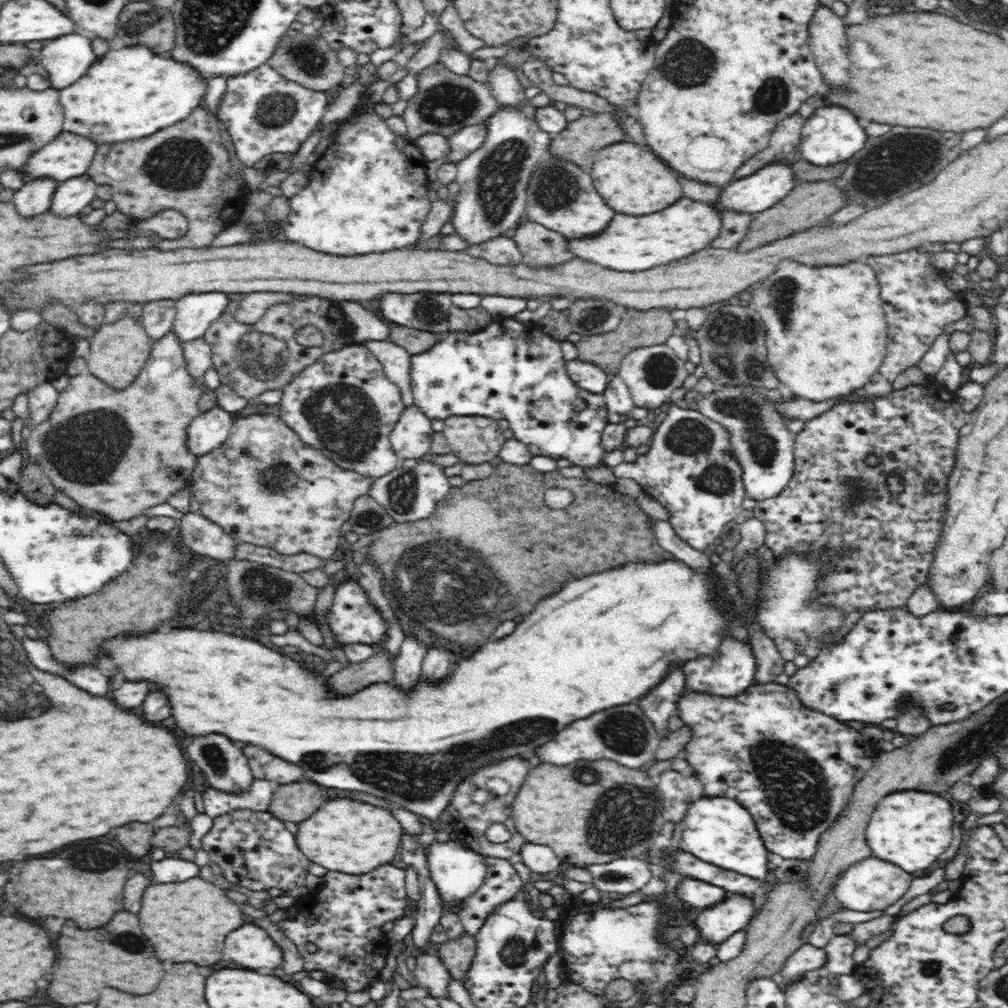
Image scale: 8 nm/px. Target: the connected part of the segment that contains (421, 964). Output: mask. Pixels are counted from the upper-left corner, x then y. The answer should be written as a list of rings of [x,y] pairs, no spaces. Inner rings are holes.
[[[420,952],[416,959],[414,970],[415,980],[418,987],[426,988],[429,996],[434,999],[450,998],[448,995],[451,975],[440,957],[433,956],[429,952]]]

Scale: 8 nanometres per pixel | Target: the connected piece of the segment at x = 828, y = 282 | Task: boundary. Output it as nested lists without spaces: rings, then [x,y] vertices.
[[[863,259],[847,265],[821,267],[782,260],[766,280],[757,283],[772,290],[772,300],[762,302],[762,306],[756,308],[766,326],[768,362],[775,377],[786,384],[796,397],[822,402],[852,395],[868,385],[868,380],[886,356],[888,334],[880,285],[870,265]]]

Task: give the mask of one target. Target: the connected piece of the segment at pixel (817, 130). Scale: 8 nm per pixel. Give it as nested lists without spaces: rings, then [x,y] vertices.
[[[824,106],[817,110],[805,120],[801,130],[802,156],[816,166],[835,165],[836,162],[848,160],[852,154],[856,154],[866,142],[864,128],[858,124],[856,116],[850,114],[844,108],[838,106]]]

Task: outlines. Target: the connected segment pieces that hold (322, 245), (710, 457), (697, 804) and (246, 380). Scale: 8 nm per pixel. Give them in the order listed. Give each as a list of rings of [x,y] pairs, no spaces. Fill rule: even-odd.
[[[366,93],[358,102],[358,116],[342,121],[331,137],[328,148],[308,170],[310,182],[290,199],[291,212],[281,232],[290,242],[324,250],[323,254],[371,254],[398,250],[414,244],[422,244],[420,231],[426,215],[430,212],[428,199],[429,180],[424,174],[427,158],[416,146],[400,140],[378,114],[372,110],[372,101]]]
[[[672,404],[666,418],[653,434],[650,449],[643,456],[638,456],[634,464],[622,462],[619,466],[610,468],[616,478],[631,478],[636,480],[646,494],[656,498],[662,506],[668,508],[670,525],[680,538],[683,538],[692,548],[704,552],[713,547],[714,540],[721,535],[725,525],[742,512],[742,502],[746,498],[741,466],[733,454],[729,452],[727,432],[720,424],[701,416],[700,411],[678,407]]]
[[[702,798],[693,800],[684,814],[682,826],[682,838],[680,838],[681,850],[686,850],[694,856],[698,856],[704,862],[720,866],[721,869],[733,870],[750,878],[764,879],[764,889],[769,891],[771,887],[771,865],[768,861],[768,851],[762,844],[756,824],[750,816],[750,812],[740,806],[736,800],[730,798]]]
[[[322,297],[292,298],[267,308],[263,318],[254,324],[241,323],[234,317],[238,310],[238,301],[229,301],[226,310],[214,319],[203,337],[216,354],[216,366],[224,371],[224,384],[234,389],[249,403],[266,390],[280,390],[284,385],[302,373],[309,364],[316,362],[326,352],[332,352],[332,340],[336,334],[342,334],[348,328],[348,319],[340,310],[340,301],[330,302]],[[313,324],[318,326],[326,338],[324,346],[306,348],[300,345],[294,336],[296,330]]]

